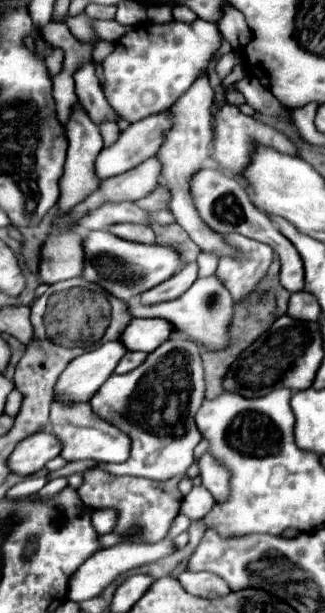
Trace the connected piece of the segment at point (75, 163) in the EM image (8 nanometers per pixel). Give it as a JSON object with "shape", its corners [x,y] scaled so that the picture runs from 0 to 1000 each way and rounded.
{"shape":[[[237,165],[237,171],[225,175],[225,184],[212,191],[212,197],[200,201],[206,210],[206,230],[212,230],[212,243],[206,243],[206,263],[200,263],[200,282],[182,295],[188,305],[188,321],[182,321],[182,347],[212,344],[225,334],[237,334],[237,328],[249,331],[274,315],[286,315],[305,305],[305,292],[286,279],[286,263],[298,256],[298,250],[317,243],[317,223],[305,217],[305,207],[286,204],[286,197],[274,197],[274,188],[255,181],[255,171]]]}

